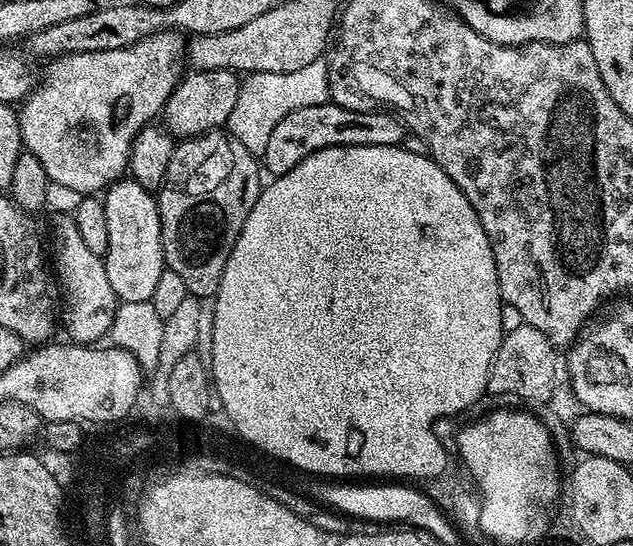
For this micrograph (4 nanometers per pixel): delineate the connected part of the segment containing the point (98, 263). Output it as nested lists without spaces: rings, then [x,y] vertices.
[[[74,215],[59,216],[51,224],[51,236],[55,239],[55,264],[53,260],[53,272],[59,275],[59,288],[63,291],[61,296],[61,324],[67,327],[67,332],[72,341],[77,344],[94,345],[102,341],[108,335],[110,324],[113,322],[117,301],[113,294],[113,286],[109,286],[109,274],[104,257],[93,254],[89,246],[85,246],[85,241],[81,239],[80,232],[77,231],[77,222]]]

